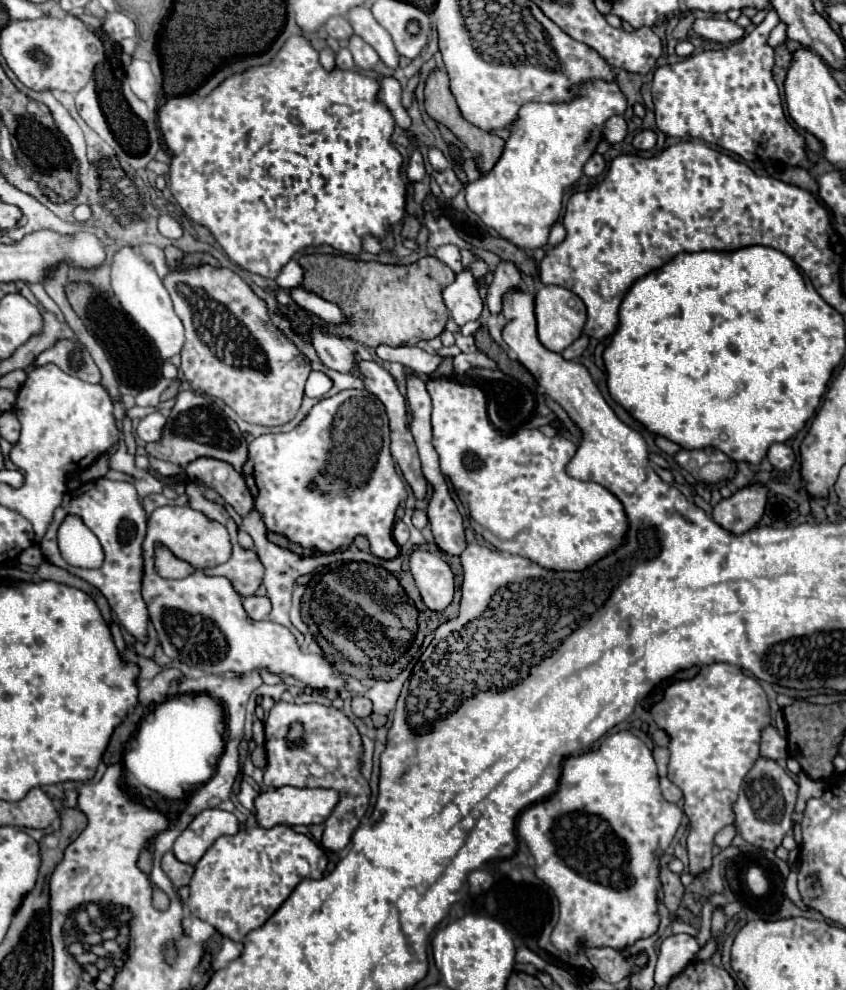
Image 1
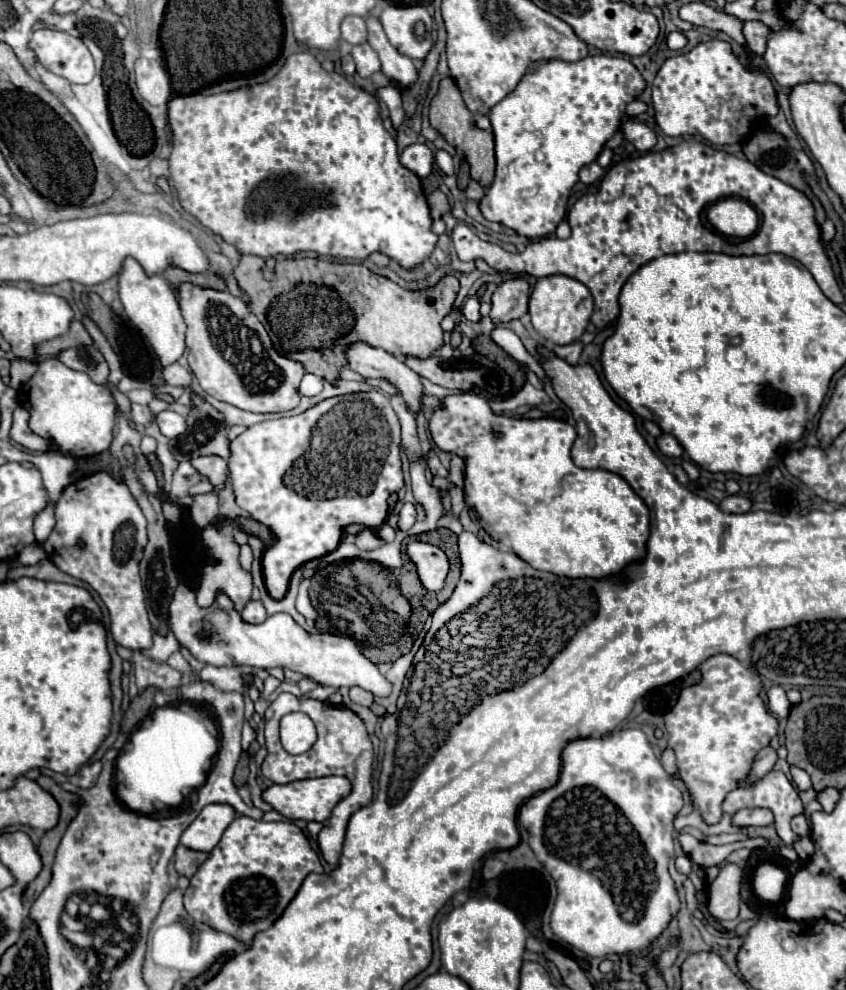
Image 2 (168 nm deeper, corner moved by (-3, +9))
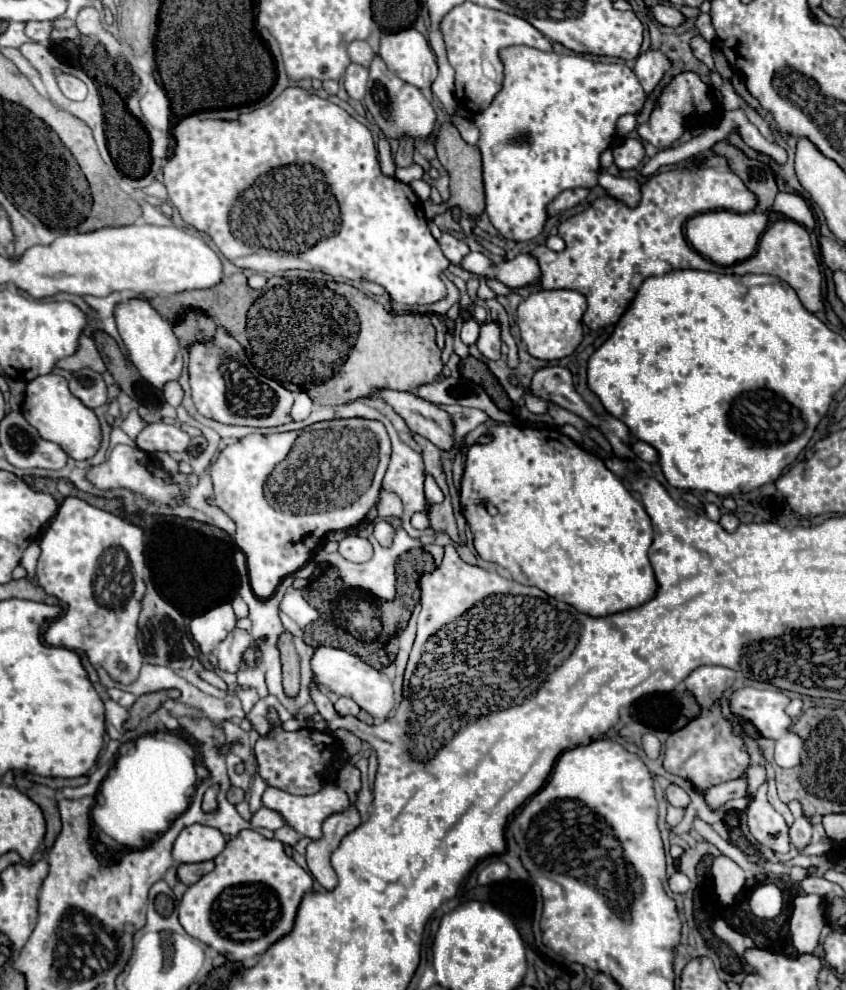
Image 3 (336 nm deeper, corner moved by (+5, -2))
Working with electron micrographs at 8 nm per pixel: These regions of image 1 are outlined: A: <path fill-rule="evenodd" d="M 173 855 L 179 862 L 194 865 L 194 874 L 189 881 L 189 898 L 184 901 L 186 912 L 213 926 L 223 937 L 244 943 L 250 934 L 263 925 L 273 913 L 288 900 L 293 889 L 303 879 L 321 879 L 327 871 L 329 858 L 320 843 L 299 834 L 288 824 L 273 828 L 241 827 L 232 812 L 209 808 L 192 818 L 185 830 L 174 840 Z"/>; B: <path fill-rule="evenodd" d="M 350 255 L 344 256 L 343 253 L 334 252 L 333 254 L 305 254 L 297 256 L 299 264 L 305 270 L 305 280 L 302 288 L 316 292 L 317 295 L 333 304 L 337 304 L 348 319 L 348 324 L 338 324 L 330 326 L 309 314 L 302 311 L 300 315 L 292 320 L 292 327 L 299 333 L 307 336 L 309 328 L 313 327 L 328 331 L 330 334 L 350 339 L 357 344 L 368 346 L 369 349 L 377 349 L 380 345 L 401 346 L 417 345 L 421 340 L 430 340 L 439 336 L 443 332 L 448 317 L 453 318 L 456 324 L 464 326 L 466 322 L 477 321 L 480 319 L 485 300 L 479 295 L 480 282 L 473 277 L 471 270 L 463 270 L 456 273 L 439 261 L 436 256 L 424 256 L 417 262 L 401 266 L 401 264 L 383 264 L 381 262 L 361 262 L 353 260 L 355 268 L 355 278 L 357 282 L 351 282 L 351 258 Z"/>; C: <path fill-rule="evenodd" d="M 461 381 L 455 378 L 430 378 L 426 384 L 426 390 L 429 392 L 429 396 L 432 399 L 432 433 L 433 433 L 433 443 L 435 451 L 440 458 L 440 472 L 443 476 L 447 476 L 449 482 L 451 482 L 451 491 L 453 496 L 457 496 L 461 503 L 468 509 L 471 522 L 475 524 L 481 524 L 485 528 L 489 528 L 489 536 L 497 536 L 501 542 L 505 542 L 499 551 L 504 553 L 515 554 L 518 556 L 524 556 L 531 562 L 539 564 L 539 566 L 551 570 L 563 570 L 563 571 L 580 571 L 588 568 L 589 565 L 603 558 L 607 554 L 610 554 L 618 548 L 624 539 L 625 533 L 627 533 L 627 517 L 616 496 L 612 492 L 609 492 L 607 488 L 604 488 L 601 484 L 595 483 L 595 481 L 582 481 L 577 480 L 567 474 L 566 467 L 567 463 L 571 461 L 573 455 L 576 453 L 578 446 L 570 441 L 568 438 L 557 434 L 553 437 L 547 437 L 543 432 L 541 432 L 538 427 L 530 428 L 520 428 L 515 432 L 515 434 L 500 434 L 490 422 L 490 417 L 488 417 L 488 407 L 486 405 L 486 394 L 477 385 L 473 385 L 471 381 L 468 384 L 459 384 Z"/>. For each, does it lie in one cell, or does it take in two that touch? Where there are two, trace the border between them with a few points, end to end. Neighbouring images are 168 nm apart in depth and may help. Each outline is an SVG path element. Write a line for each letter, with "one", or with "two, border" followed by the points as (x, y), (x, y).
A: two, border (241, 828), (234, 834), (221, 835), (193, 864)
B: two, border (456, 273), (454, 279), (441, 291), (441, 298), (449, 316)
C: one

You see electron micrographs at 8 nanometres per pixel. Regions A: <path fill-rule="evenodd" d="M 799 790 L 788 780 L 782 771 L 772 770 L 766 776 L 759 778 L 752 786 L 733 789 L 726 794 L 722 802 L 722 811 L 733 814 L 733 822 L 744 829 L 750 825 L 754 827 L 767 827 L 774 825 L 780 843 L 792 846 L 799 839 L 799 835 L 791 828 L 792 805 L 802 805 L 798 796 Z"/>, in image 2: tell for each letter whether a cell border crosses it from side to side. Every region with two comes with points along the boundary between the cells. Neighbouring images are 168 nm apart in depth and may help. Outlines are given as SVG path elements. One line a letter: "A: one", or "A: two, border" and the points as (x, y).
A: two, border (733, 814), (740, 808), (767, 807), (773, 815), (773, 823)

